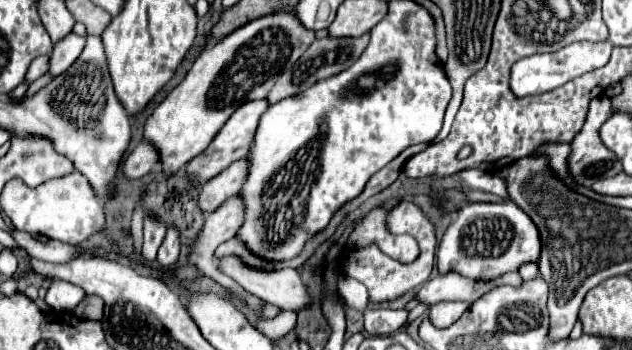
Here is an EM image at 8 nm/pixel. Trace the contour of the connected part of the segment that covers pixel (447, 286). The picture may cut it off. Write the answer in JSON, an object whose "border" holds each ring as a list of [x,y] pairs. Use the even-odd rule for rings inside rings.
{"border":[[[455,271],[435,275],[431,281],[427,281],[421,291],[417,293],[417,299],[427,305],[435,305],[439,301],[467,301],[475,303],[485,293],[493,291],[501,285],[521,285],[519,273],[505,273],[501,279],[487,279],[487,281],[475,281],[469,277],[463,277]]]}

